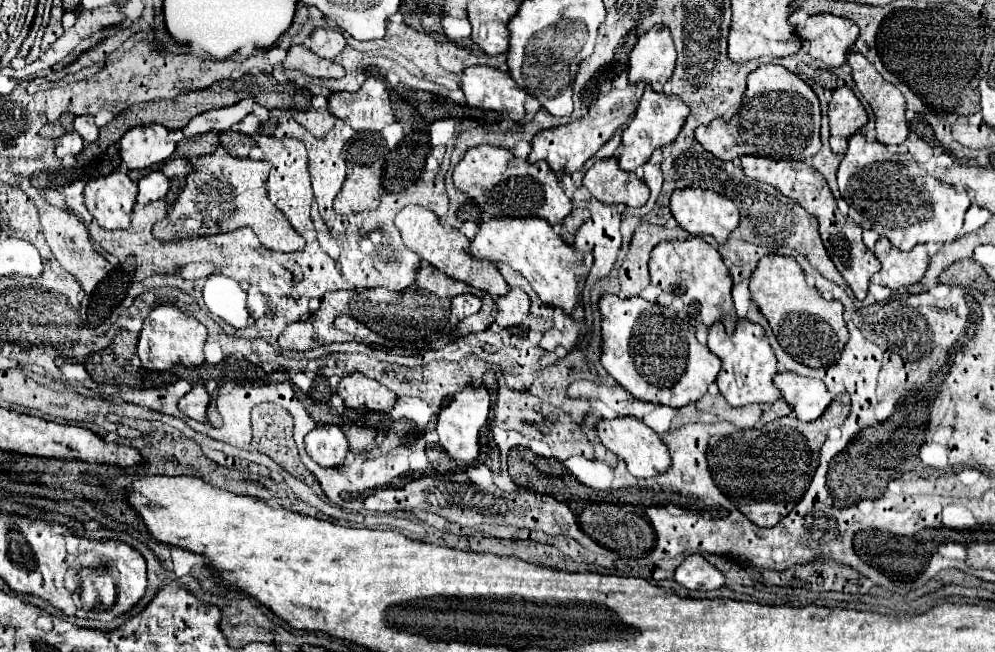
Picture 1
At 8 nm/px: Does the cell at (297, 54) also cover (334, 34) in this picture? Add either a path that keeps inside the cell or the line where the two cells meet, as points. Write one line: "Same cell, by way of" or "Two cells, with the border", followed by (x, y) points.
Two cells, with the border (307, 45), (316, 55), (318, 55), (318, 57), (323, 57), (324, 59), (329, 60), (337, 60)

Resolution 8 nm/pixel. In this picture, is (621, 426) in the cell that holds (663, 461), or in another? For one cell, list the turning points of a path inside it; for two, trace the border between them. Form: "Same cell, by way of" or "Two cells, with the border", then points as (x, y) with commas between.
Same cell, by way of (641, 443)

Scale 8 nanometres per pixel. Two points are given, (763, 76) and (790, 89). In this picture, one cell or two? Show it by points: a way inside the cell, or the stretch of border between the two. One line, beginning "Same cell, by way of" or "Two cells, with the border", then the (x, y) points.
Same cell, by way of (776, 81)

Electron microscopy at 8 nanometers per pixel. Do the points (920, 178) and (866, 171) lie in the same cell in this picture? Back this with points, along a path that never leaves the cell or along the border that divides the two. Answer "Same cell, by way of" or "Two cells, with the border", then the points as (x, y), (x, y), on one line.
Same cell, by way of (910, 186), (896, 184)

